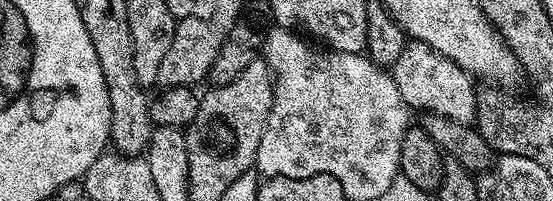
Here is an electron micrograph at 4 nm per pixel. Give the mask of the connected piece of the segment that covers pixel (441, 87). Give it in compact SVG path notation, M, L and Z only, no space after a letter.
M419 42L405 43L400 57L391 64L390 71L394 86L398 86L398 94L402 94L409 109L421 108L421 113L432 113L469 125L475 121L478 88L473 77L462 70L462 66L458 66L453 60L447 60L430 46Z

